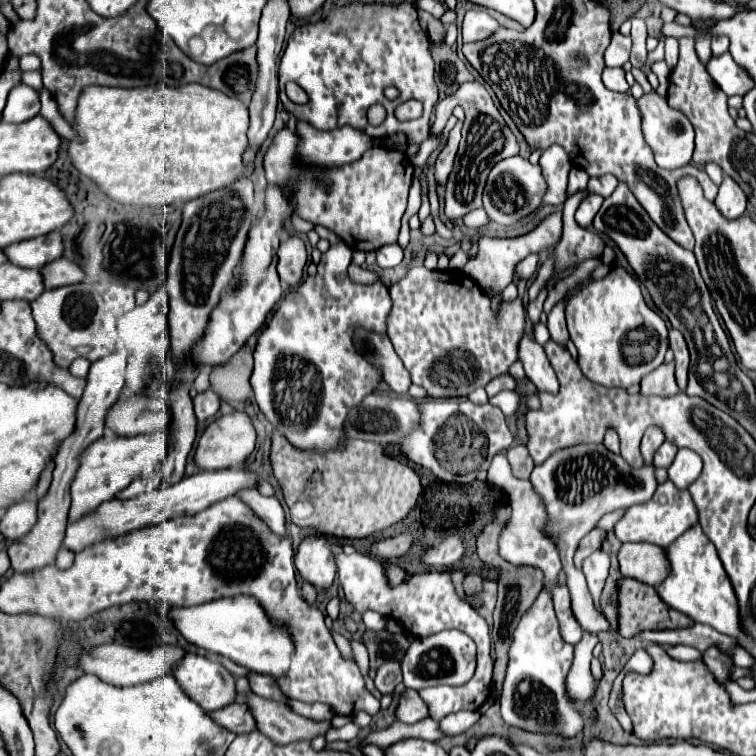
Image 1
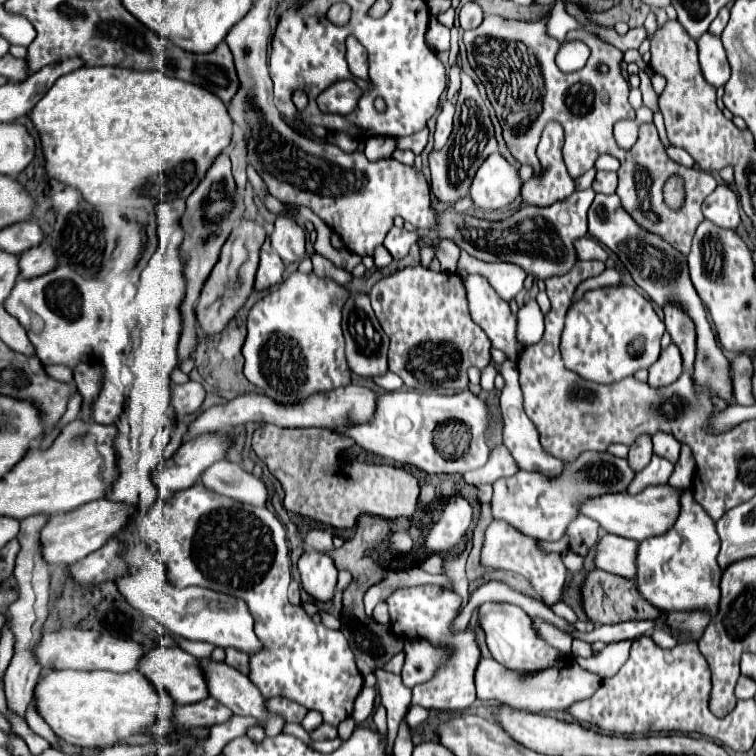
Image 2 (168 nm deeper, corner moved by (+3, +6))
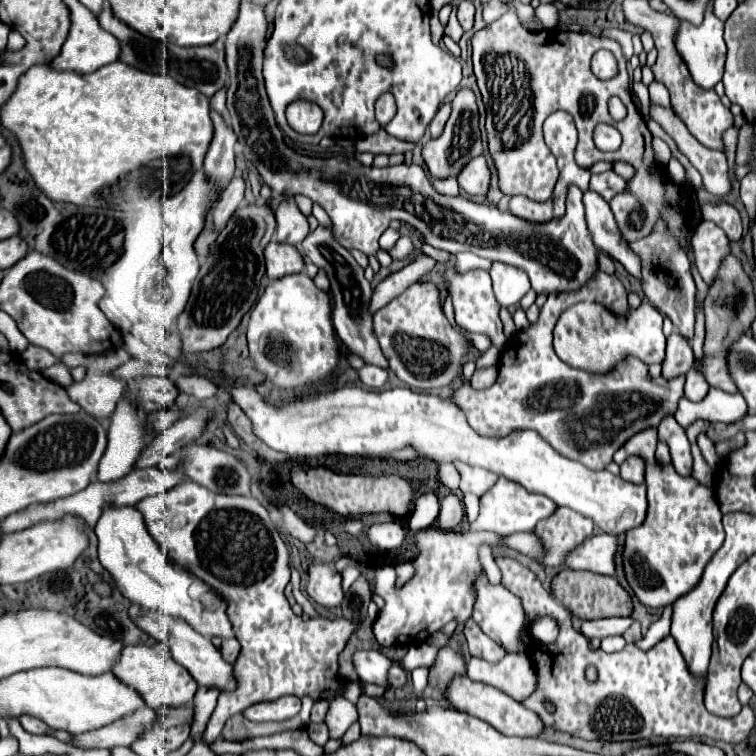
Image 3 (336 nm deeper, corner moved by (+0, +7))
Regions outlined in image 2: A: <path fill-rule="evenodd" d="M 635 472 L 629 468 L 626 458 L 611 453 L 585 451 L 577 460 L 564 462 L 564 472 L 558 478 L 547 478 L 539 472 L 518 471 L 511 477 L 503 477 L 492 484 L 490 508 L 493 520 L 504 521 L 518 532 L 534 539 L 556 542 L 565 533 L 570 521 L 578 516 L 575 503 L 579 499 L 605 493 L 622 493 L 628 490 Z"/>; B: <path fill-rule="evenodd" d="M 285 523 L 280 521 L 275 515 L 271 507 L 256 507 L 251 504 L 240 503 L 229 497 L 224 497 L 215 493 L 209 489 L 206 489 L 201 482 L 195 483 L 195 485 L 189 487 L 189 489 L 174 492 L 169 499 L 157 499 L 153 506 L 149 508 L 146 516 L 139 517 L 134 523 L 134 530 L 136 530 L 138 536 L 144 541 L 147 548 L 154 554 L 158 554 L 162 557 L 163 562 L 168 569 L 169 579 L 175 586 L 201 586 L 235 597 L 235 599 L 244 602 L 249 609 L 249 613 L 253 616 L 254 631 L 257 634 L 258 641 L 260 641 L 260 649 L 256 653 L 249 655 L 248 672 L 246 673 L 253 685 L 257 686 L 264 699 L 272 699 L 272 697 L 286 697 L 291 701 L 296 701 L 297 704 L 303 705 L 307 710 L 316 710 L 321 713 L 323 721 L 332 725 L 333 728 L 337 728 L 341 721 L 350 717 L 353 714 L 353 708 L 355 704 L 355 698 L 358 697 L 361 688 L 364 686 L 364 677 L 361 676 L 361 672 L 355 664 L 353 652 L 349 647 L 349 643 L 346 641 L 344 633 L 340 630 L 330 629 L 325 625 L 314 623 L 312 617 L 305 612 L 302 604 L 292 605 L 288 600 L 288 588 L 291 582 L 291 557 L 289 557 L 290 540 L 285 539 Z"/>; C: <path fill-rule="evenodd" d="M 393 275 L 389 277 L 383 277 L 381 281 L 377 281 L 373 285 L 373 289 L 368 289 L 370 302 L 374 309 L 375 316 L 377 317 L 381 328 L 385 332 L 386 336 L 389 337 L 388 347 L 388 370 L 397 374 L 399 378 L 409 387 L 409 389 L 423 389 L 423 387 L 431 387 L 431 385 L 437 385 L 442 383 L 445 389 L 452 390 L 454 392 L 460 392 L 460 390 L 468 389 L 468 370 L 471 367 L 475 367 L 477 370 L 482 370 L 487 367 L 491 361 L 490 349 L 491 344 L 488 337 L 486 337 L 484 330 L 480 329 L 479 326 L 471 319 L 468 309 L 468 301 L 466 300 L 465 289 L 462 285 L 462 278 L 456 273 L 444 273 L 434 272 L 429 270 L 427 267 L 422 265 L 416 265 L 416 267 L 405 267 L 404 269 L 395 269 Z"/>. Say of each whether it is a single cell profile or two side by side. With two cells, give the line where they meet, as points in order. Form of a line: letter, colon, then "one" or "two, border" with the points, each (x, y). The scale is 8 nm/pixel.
A: one
B: one
C: one

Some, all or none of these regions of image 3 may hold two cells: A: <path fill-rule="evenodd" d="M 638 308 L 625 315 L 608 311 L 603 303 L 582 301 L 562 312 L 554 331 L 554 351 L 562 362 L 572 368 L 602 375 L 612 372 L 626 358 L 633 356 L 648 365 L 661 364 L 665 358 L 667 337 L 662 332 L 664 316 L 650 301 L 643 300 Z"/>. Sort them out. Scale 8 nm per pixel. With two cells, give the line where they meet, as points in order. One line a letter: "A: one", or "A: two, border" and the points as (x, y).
A: one

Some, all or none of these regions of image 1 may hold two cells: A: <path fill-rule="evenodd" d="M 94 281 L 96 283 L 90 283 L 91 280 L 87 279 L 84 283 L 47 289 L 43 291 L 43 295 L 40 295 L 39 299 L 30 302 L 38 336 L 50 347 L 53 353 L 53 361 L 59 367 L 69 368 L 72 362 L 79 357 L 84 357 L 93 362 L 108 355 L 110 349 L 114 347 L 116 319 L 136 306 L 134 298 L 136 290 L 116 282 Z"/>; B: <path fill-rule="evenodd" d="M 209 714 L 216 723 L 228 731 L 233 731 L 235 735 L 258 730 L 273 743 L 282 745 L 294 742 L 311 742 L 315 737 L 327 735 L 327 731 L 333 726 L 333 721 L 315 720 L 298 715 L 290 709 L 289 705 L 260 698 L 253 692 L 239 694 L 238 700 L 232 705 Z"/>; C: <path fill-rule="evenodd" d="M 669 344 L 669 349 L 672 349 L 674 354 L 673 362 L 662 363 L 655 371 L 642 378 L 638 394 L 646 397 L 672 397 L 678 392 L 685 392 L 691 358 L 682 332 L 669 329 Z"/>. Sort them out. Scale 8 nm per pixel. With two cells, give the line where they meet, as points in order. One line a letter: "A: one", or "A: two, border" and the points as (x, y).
A: one
B: two, border (238, 699), (251, 712), (257, 729)
C: two, border (673, 362), (675, 383), (680, 391)

